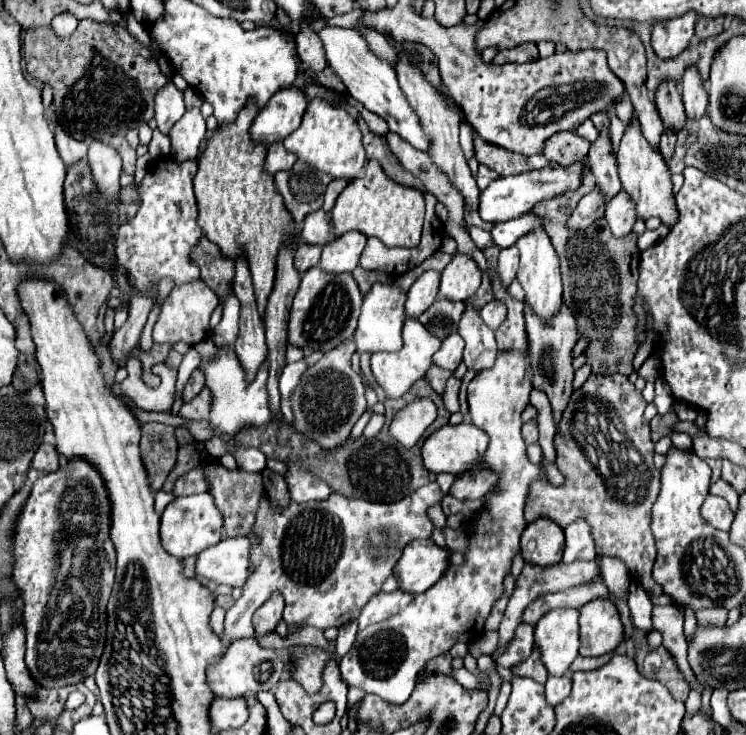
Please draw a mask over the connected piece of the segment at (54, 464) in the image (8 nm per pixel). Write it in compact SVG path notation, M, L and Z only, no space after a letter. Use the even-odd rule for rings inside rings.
M42 444L38 452L34 454L32 468L42 470L42 472L54 472L58 470L58 452L52 444Z

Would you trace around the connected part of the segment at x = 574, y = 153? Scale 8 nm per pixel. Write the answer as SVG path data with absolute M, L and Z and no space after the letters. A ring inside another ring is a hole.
M562 132L560 136L548 140L548 148L544 148L544 156L560 166L570 166L576 162L586 164L588 148L590 148L588 140L576 136L574 132Z

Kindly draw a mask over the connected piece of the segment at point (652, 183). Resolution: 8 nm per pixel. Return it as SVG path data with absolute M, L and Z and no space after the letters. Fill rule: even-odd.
M636 116L626 126L626 132L620 140L616 156L618 156L618 170L620 170L620 178L622 178L622 188L636 202L638 218L646 220L650 216L658 216L664 226L672 228L678 222L678 212L676 212L676 202L674 202L674 194L672 194L670 172L668 172L668 166L666 166L662 154L658 152L658 148L648 144L646 138L642 136Z

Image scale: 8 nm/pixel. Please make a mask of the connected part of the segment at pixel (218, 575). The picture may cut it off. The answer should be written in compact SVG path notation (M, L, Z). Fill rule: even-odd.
M226 538L212 548L198 554L196 574L218 584L242 588L250 568L250 540L248 538Z

